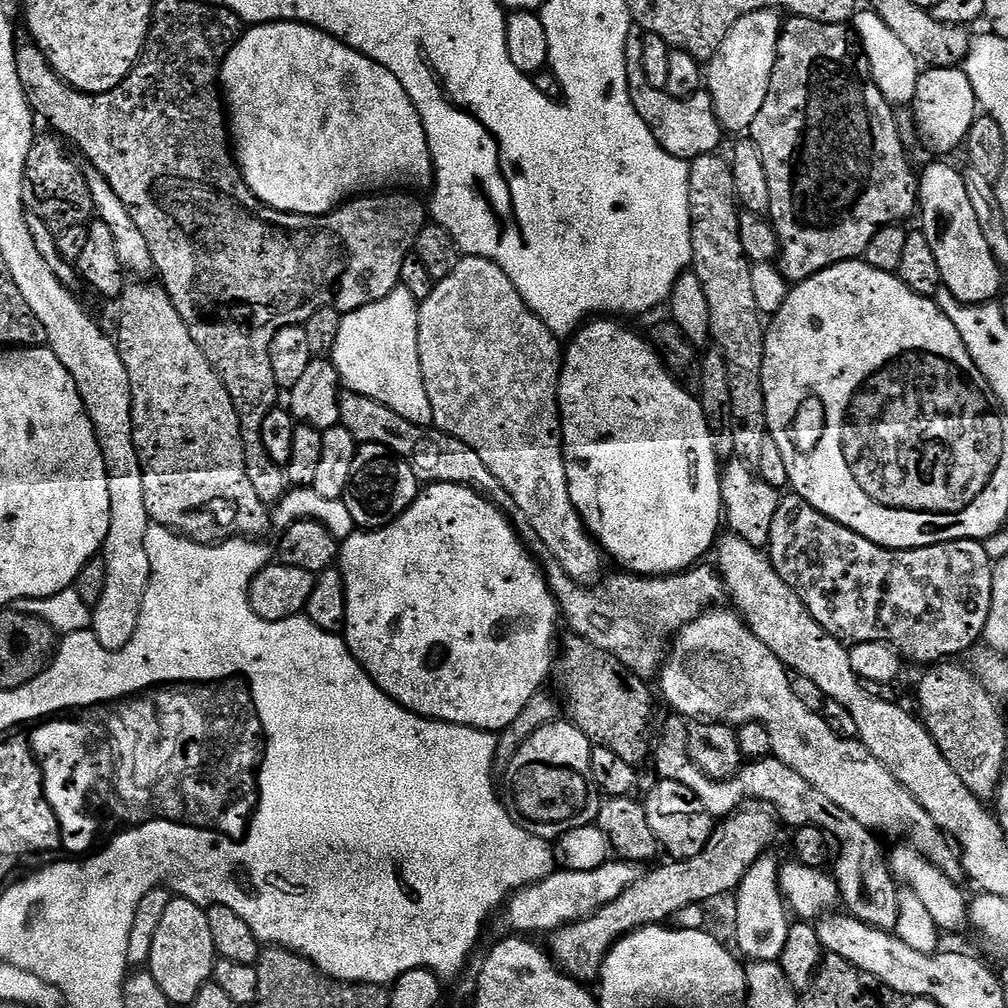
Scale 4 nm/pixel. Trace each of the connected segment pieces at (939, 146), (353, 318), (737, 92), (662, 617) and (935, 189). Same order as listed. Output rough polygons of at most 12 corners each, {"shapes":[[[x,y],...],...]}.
{"shapes":[[[959,67],[921,71],[920,140],[937,157],[963,145],[978,115]],[[401,284],[343,313],[347,391],[428,426],[417,297]],[[779,11],[746,14],[707,61],[711,111],[747,133],[770,90]],[[708,562],[670,576],[544,576],[563,623],[646,681],[726,596]],[[960,170],[921,171],[920,230],[960,304],[1000,295]]]}

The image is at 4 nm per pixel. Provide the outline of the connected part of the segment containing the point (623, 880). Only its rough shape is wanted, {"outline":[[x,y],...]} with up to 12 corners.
{"outline":[[637,865],[556,870],[503,909],[516,934],[551,934],[623,894]]}

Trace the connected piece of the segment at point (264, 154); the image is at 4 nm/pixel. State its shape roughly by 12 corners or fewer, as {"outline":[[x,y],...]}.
{"outline":[[308,24],[220,65],[263,204],[326,216],[434,169],[405,81]]}

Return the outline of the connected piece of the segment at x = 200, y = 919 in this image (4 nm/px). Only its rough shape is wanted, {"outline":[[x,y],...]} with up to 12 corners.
{"outline":[[173,898],[146,968],[191,1005],[218,955],[201,905]]}

